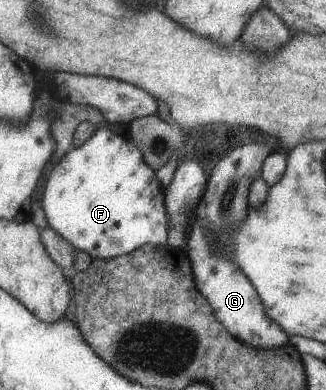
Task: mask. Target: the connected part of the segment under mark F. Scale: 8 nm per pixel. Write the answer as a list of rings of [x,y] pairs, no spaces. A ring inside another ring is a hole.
[[[104,123],[91,137],[73,148],[51,169],[41,201],[47,225],[70,242],[76,252],[83,251],[91,259],[115,259],[134,251],[141,245],[165,247],[167,245],[167,216],[164,189],[159,187],[155,171],[145,162],[145,158],[132,140],[111,131],[111,125]]]

